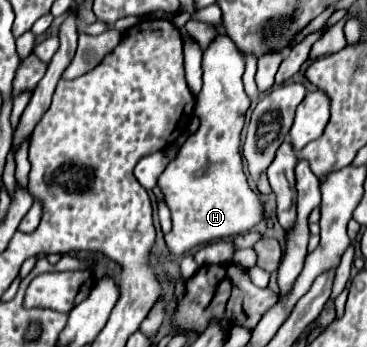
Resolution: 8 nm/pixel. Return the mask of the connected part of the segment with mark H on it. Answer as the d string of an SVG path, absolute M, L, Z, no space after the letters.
M218 34L204 50L202 70L204 86L196 96L200 128L188 136L176 160L158 178L158 186L172 212L172 230L164 236L172 256L186 256L198 246L244 234L262 220L262 202L250 190L240 158L240 132L250 106L242 86L244 56L228 36Z

